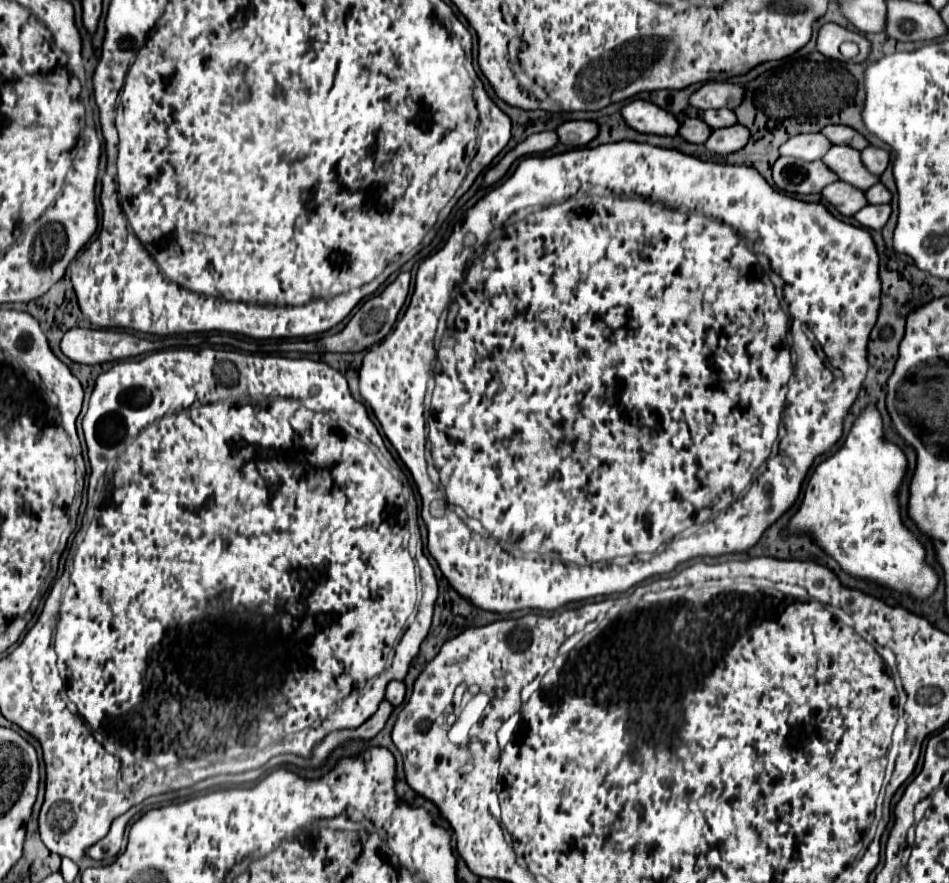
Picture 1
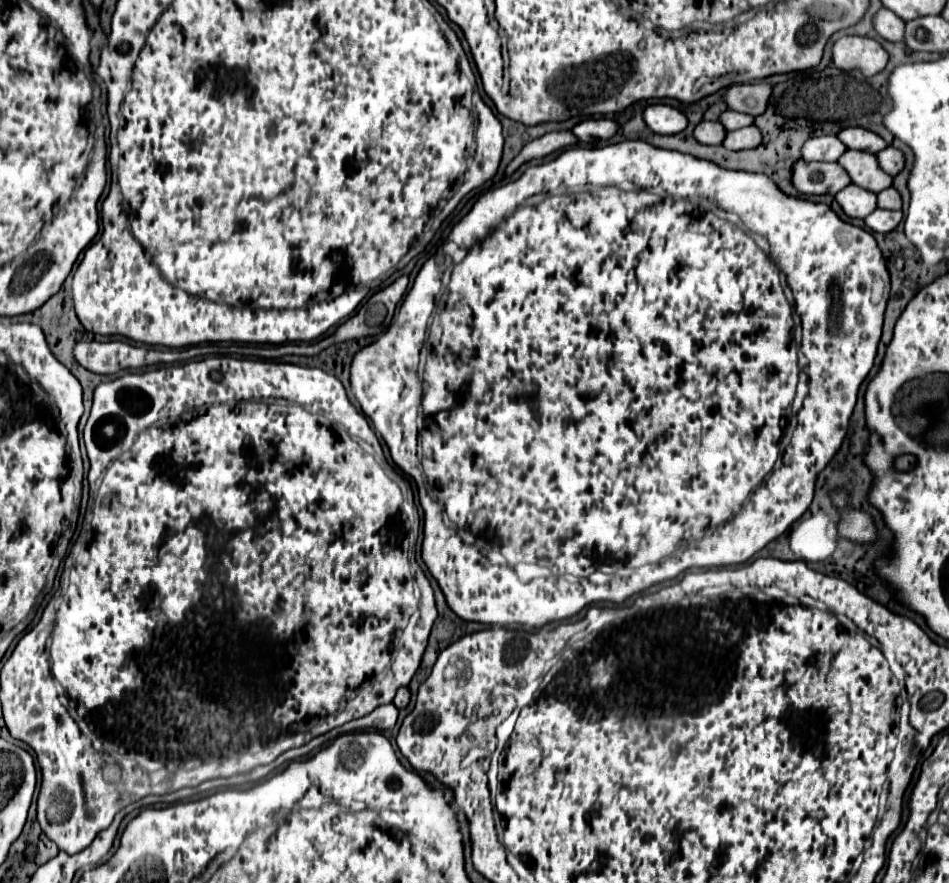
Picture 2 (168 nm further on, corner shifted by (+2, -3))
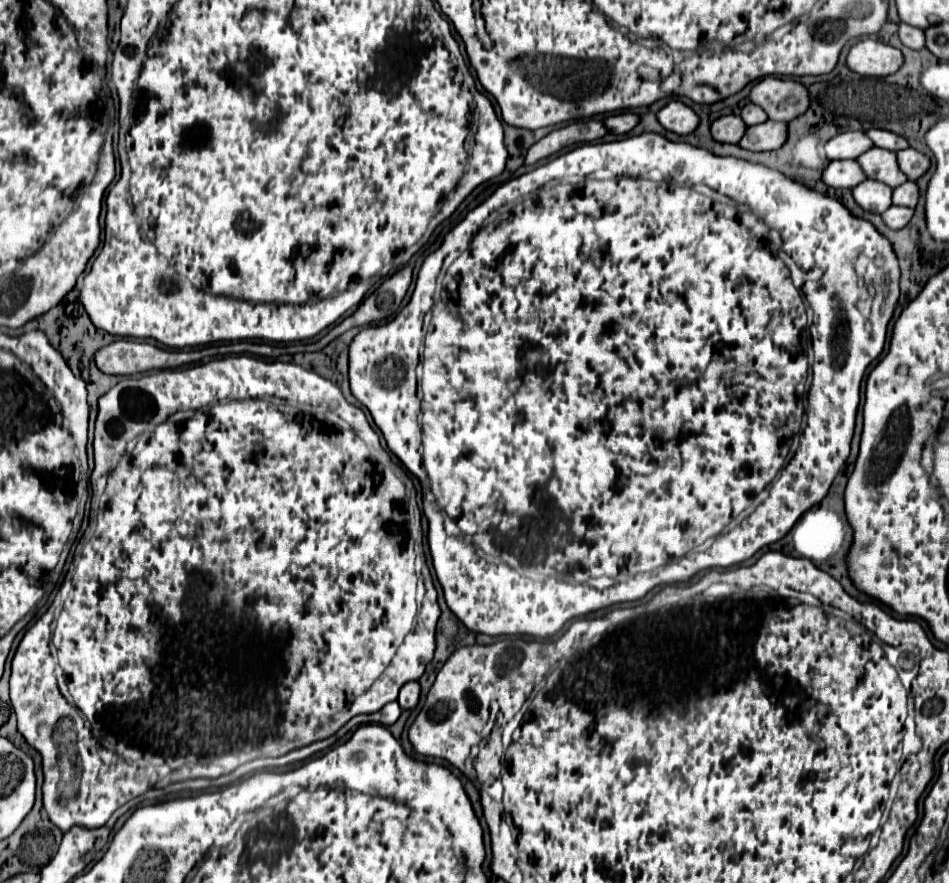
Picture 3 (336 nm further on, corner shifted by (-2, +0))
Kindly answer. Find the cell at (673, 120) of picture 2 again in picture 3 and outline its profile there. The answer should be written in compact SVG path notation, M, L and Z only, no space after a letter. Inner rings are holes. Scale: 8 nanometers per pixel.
M674 100L674 102L668 102L660 112L658 112L658 120L660 124L670 130L670 132L676 132L676 134L690 134L696 130L698 126L698 116L692 108L688 108L686 104Z

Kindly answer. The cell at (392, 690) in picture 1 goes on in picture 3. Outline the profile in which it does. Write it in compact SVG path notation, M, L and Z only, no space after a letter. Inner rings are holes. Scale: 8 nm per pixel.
M406 682L400 688L400 696L398 696L398 704L402 708L414 708L420 700L420 684L418 682Z

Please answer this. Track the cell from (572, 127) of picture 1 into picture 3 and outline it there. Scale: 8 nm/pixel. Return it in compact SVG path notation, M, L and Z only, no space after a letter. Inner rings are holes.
M628 112L628 114L614 114L614 116L606 118L604 124L614 134L628 134L638 122L640 122L640 116Z

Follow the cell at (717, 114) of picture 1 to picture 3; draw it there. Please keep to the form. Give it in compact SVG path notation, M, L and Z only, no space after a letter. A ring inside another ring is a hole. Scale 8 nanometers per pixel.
M746 104L744 108L742 108L742 120L746 122L746 126L754 126L754 124L762 124L762 122L766 122L768 120L768 116L766 116L766 112L760 108L760 106L756 106L756 104Z

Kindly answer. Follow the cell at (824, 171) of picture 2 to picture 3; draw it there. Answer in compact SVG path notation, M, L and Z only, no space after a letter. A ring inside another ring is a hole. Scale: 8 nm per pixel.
M834 160L822 172L822 180L832 188L854 188L866 180L866 174L856 160Z

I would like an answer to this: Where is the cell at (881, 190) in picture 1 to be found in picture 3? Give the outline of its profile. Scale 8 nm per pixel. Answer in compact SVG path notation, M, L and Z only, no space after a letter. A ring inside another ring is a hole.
M908 180L902 186L894 188L894 204L898 204L898 206L914 208L918 204L918 198L920 198L920 190L918 190L916 182Z

